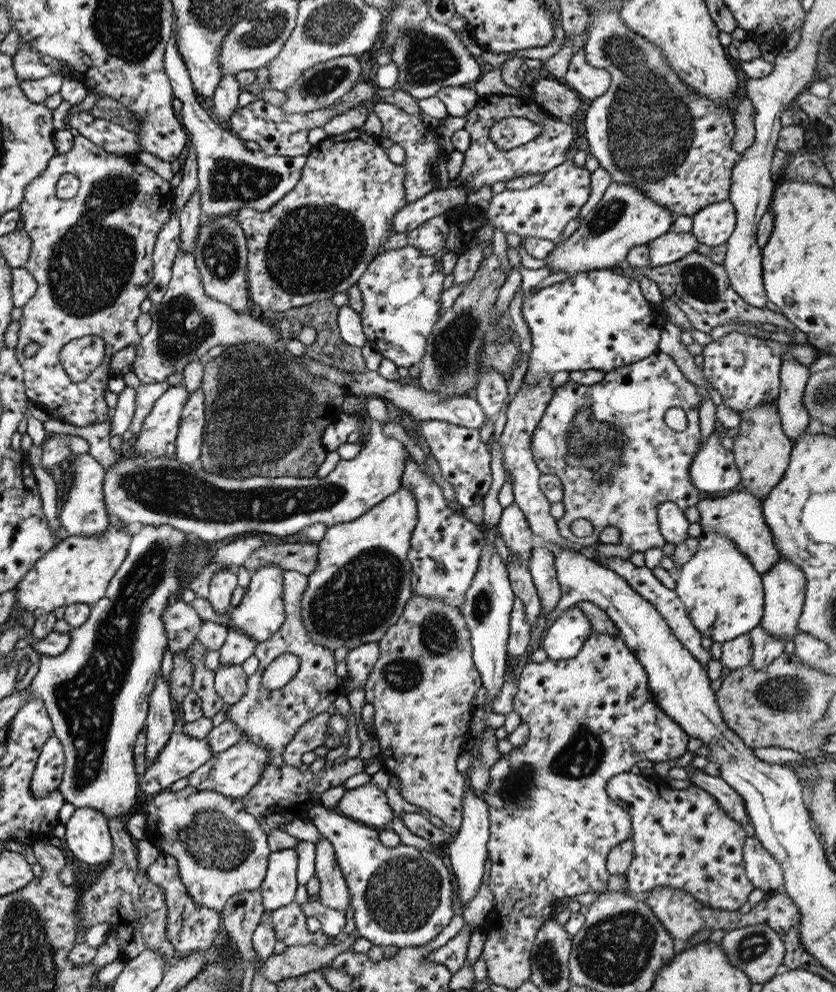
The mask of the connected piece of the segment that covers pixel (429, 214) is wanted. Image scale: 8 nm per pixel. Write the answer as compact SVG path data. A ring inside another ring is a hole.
M465 186L437 187L416 202L408 203L392 221L392 234L410 234L420 224L445 214L451 214L454 207L467 204Z

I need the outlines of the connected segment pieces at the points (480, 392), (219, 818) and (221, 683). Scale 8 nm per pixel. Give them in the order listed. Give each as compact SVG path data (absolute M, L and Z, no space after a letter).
M497 371L480 373L476 385L476 400L486 415L497 415L508 396L506 379Z
M188 785L177 792L166 790L158 793L150 804L146 804L143 813L146 817L147 839L152 841L152 846L158 849L160 853L173 856L177 860L182 882L186 885L189 895L196 904L201 904L202 906L207 906L208 908L221 912L225 907L225 902L231 896L234 896L234 894L242 891L258 890L261 887L263 880L267 876L267 868L269 865L269 856L271 851L268 846L267 836L264 834L265 830L262 828L262 825L258 822L258 820L256 820L256 817L246 810L246 807L240 799L232 800L230 797L224 796L222 793L213 790L196 790Z
M241 664L218 667L215 672L215 690L223 704L232 706L246 694L248 677Z

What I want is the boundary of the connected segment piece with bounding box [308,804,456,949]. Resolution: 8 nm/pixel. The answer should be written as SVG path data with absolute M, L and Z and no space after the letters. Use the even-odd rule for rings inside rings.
M323 804L311 808L308 816L320 835L335 849L339 867L351 894L355 928L359 930L360 937L367 938L382 948L397 946L401 949L429 943L450 922L456 903L454 882L441 857L403 844L395 848L386 848L381 844L379 832L375 827L366 826L340 812L325 808Z

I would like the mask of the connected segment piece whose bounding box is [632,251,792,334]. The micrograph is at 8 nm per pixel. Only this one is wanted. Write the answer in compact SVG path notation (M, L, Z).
M697 251L693 252L692 254L689 254L688 256L685 256L684 258L681 258L680 260L674 260L674 261L670 261L668 264L659 266L659 267L638 267L638 266L632 266L632 267L636 267L638 268L637 270L640 270L640 272L642 274L645 274L648 278L650 278L650 280L654 280L654 282L656 282L656 284L659 286L659 289L661 290L664 297L668 297L671 298L673 300L674 303L677 304L678 308L684 312L685 316L689 318L689 321L694 325L695 329L700 330L700 332L705 332L706 334L710 334L710 332L712 332L712 330L714 330L714 328L716 328L716 326L720 326L723 324L729 324L731 321L735 321L735 322L743 322L743 324L746 324L747 326L759 326L760 324L764 324L764 323L770 323L770 324L775 324L778 326L785 326L785 327L791 327L792 328L792 324L791 322L783 315L783 313L780 313L778 311L771 311L769 310L767 307L764 306L764 308L756 308L755 306L752 306L751 304L748 304L735 290L734 287L732 286L727 270L720 264L716 264L714 263L710 257L707 257L706 255L702 255L700 253L698 253Z

